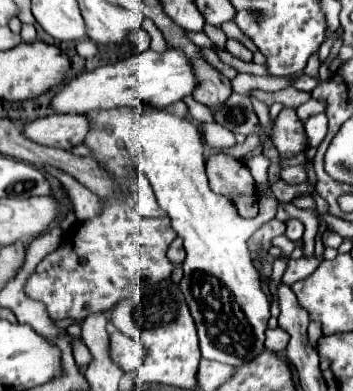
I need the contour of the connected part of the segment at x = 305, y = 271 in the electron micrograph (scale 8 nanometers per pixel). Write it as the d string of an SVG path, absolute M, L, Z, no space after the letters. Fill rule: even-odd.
M301 256L297 260L291 258L289 260L289 266L287 266L285 274L283 274L283 284L291 286L293 282L309 276L317 266L319 266L319 260L315 256Z

